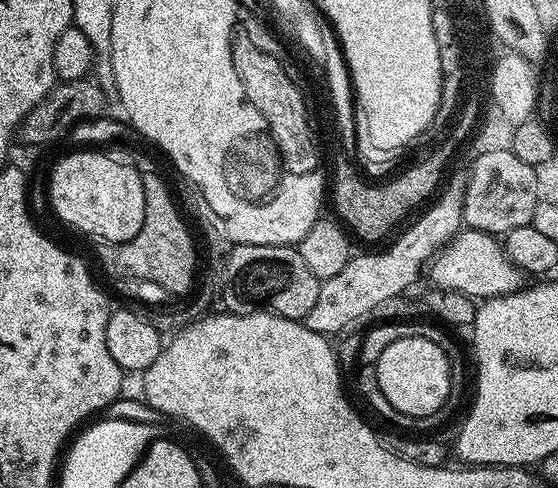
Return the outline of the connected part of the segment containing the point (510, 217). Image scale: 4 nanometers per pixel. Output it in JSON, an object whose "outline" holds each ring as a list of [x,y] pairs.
{"outline":[[[512,150],[490,151],[474,157],[471,173],[463,185],[463,222],[467,228],[488,232],[496,238],[531,223],[533,210],[541,203],[538,198],[536,167],[523,162]]]}

